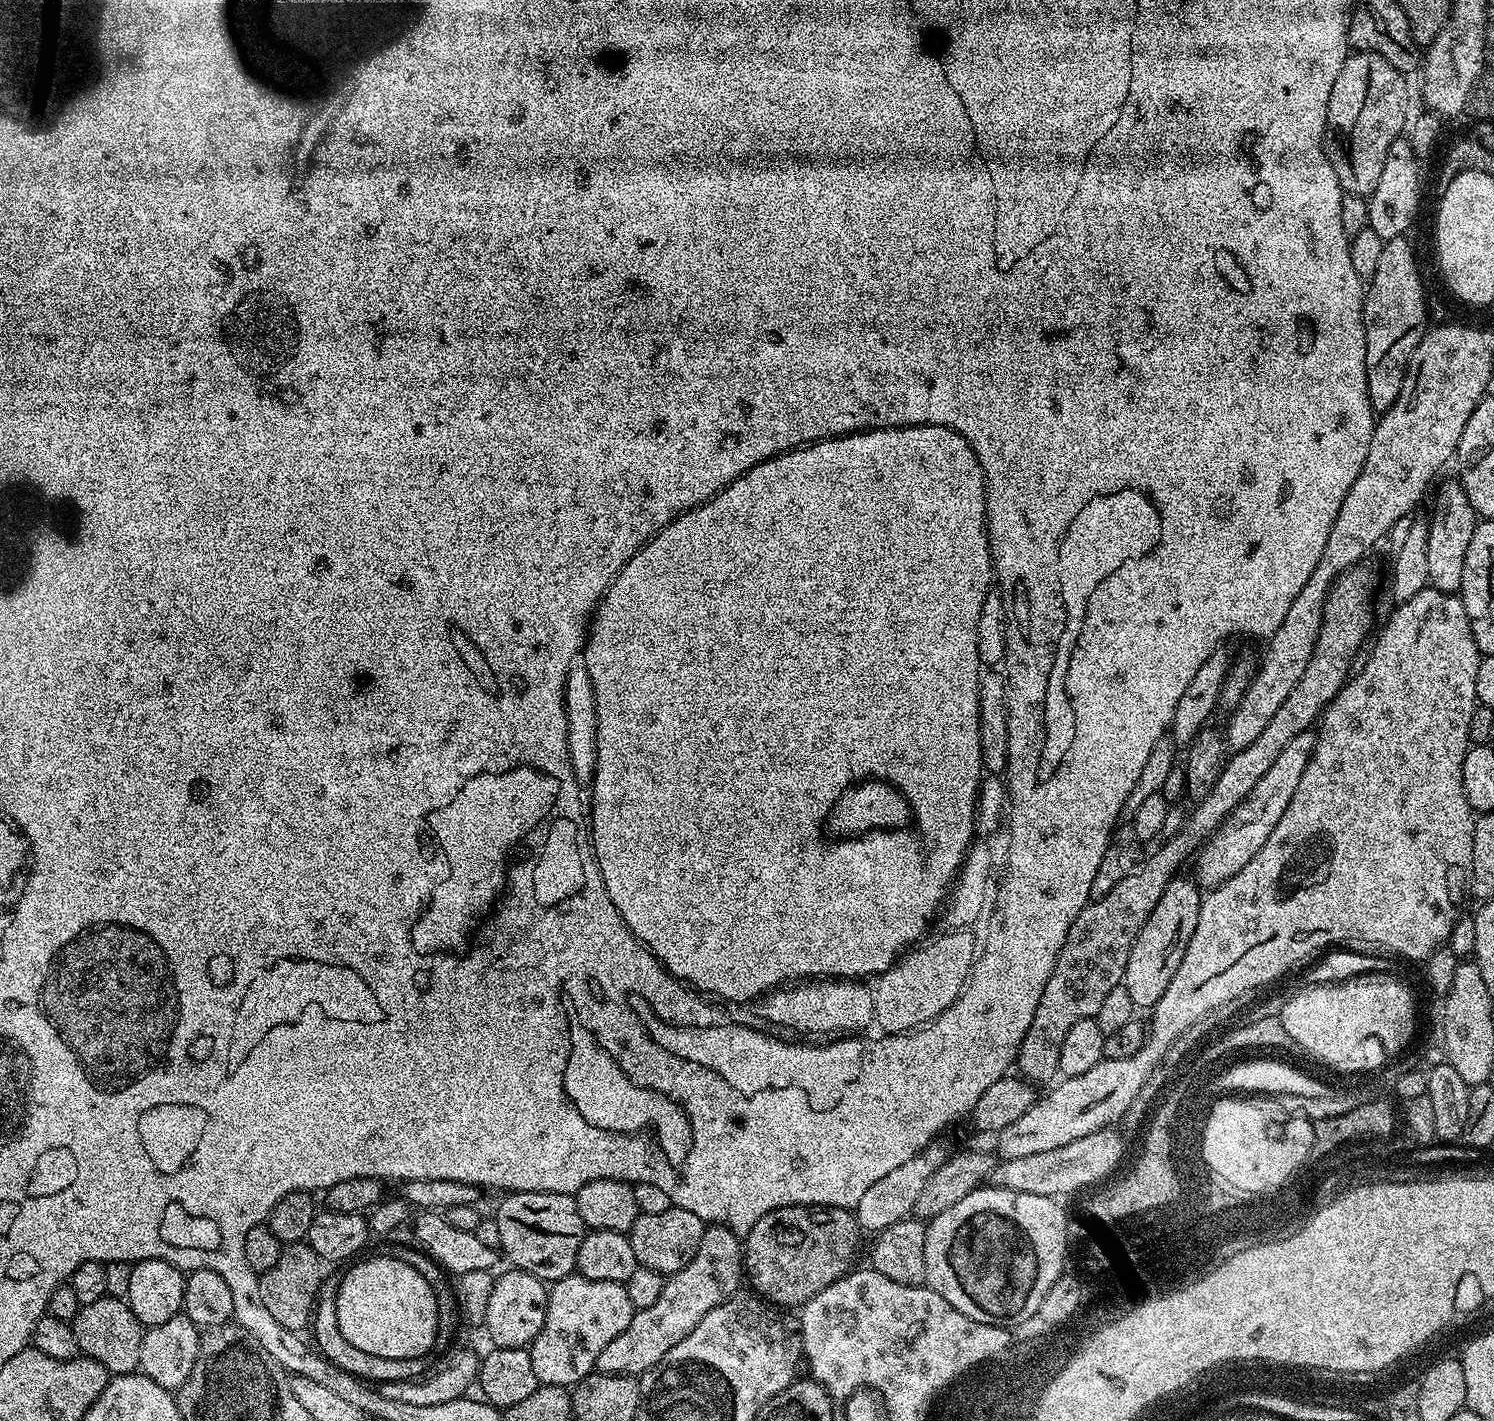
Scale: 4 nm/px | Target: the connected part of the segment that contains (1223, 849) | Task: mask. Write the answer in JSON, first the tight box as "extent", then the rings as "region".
{"extent":[1194,730,1316,890],"region":[[[1309,730],[1298,734],[1298,738],[1290,738],[1286,742],[1286,750],[1274,758],[1274,766],[1258,778],[1258,786],[1246,794],[1242,802],[1223,820],[1220,829],[1212,835],[1209,840],[1205,840],[1203,848],[1196,853],[1194,865],[1196,864],[1196,873],[1194,879],[1201,889],[1211,890],[1217,888],[1222,882],[1234,878],[1262,846],[1266,846],[1266,838],[1270,838],[1270,830],[1278,826],[1278,818],[1282,818],[1286,806],[1290,806],[1290,798],[1298,791],[1298,782],[1314,754],[1316,745],[1316,733]]]}

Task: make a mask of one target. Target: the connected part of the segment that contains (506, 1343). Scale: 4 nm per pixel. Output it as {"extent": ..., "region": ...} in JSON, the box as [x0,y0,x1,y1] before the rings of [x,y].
{"extent":[483,1267,548,1348],"region":[[[509,1267],[508,1272],[499,1273],[494,1282],[494,1290],[490,1293],[490,1306],[486,1309],[483,1327],[488,1328],[488,1336],[497,1348],[528,1348],[546,1322],[546,1306],[548,1305],[548,1288],[545,1281],[534,1274],[523,1272],[521,1268]]]}

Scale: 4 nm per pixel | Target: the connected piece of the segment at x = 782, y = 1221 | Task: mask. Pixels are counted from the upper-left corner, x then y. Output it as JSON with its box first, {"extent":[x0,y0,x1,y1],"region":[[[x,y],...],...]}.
{"extent":[742,1204,861,1310],"region":[[[799,1204],[770,1210],[742,1240],[747,1283],[749,1280],[751,1291],[767,1303],[784,1310],[799,1309],[849,1272],[860,1236],[861,1226],[846,1208]]]}

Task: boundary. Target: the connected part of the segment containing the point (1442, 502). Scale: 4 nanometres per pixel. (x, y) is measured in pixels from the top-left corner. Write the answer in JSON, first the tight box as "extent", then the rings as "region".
{"extent":[1426,479,1478,594],"region":[[[1455,479],[1438,488],[1435,489],[1436,497],[1435,492],[1431,497],[1432,517],[1428,516],[1426,520],[1429,528],[1429,546],[1426,549],[1428,583],[1443,592],[1456,594],[1462,586],[1462,566],[1466,566],[1466,550],[1470,546],[1470,538],[1474,538],[1478,517],[1470,506],[1470,498],[1466,498],[1464,487]]]}

